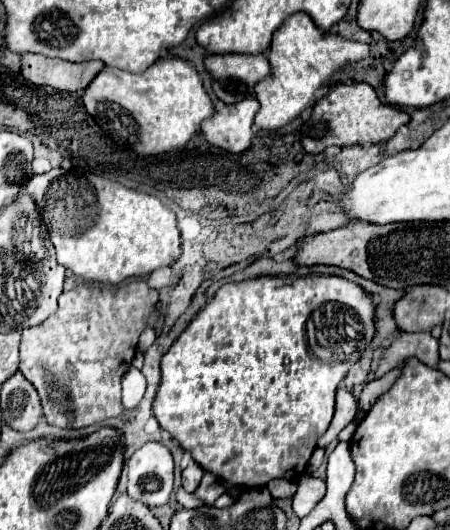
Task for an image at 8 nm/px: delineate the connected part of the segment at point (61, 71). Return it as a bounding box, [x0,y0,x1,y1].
[21,53,105,93]

